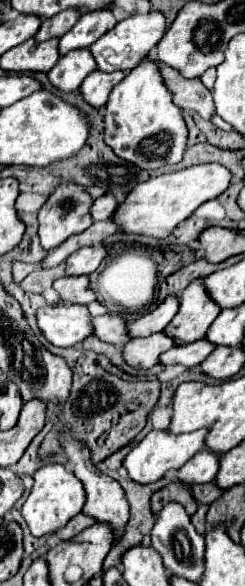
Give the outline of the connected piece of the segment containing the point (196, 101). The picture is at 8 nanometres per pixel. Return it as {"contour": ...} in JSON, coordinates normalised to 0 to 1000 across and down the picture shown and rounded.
{"contour":[[[637,84],[612,87],[612,101],[629,101],[645,108],[645,121],[653,121],[661,135],[669,135],[669,145],[702,159],[710,179],[727,179],[751,189],[784,186],[816,200],[857,203],[857,196],[873,193],[865,159],[816,142],[816,135],[751,135],[751,131],[735,131],[727,121],[702,121],[686,111],[645,104]]]}

